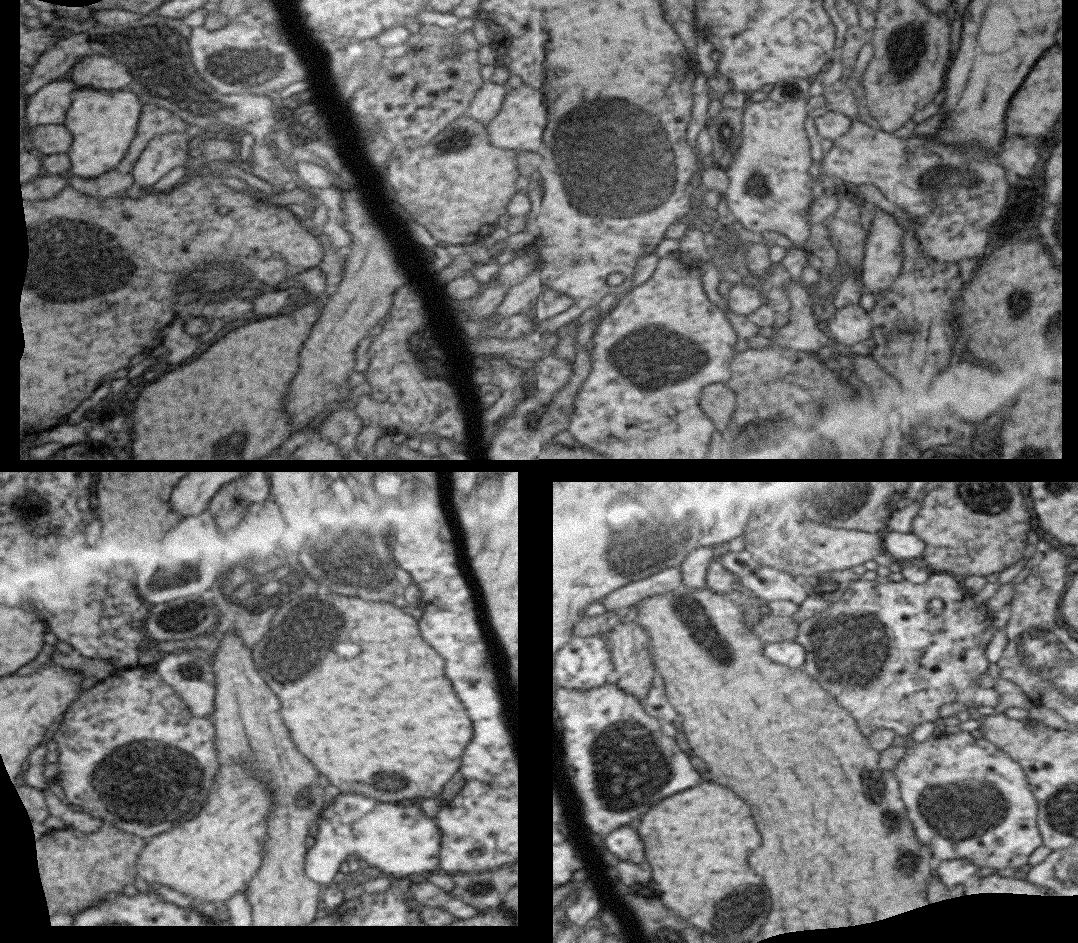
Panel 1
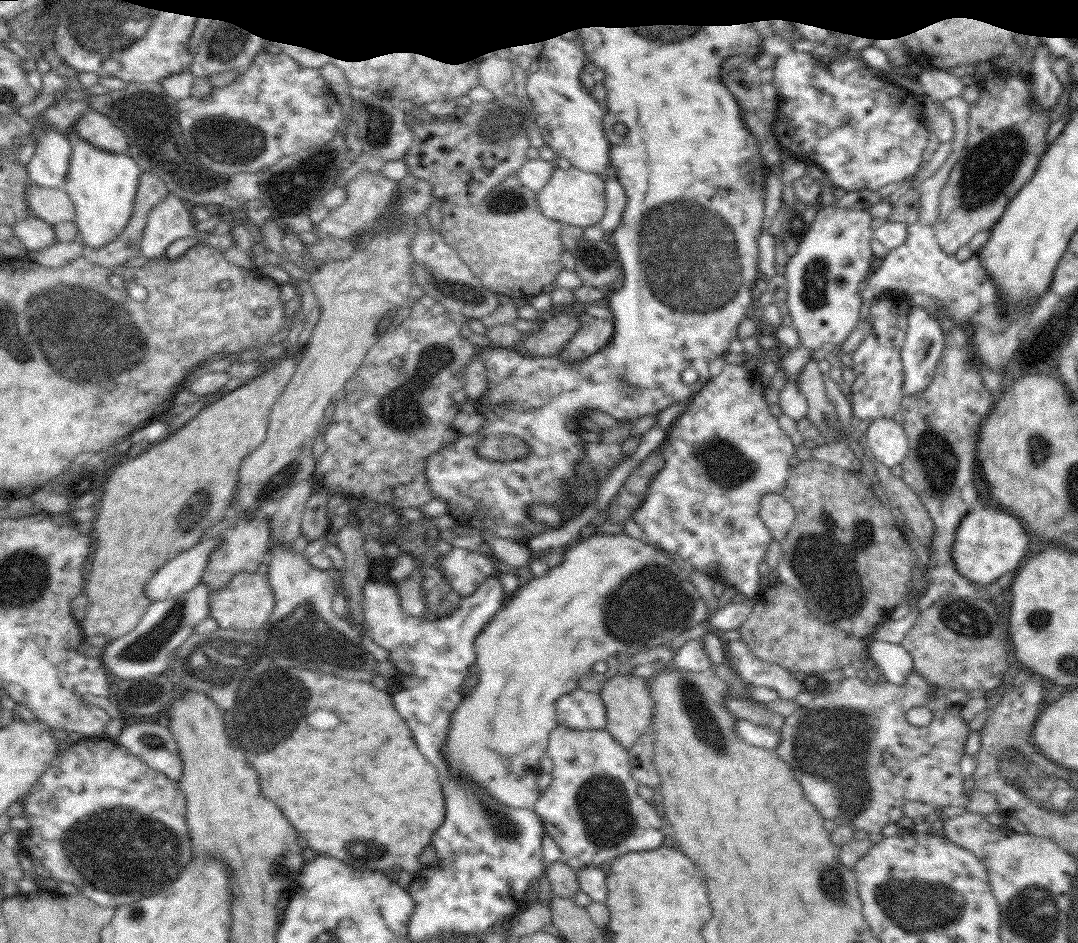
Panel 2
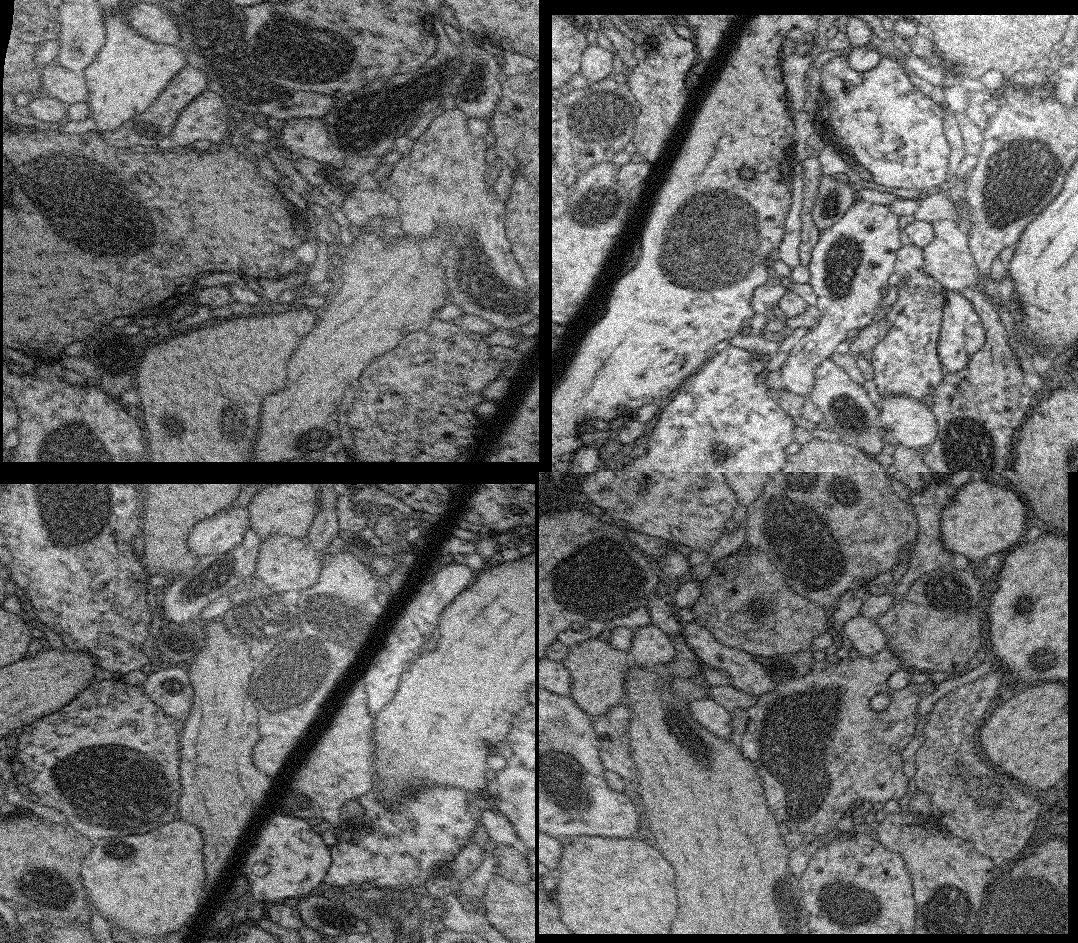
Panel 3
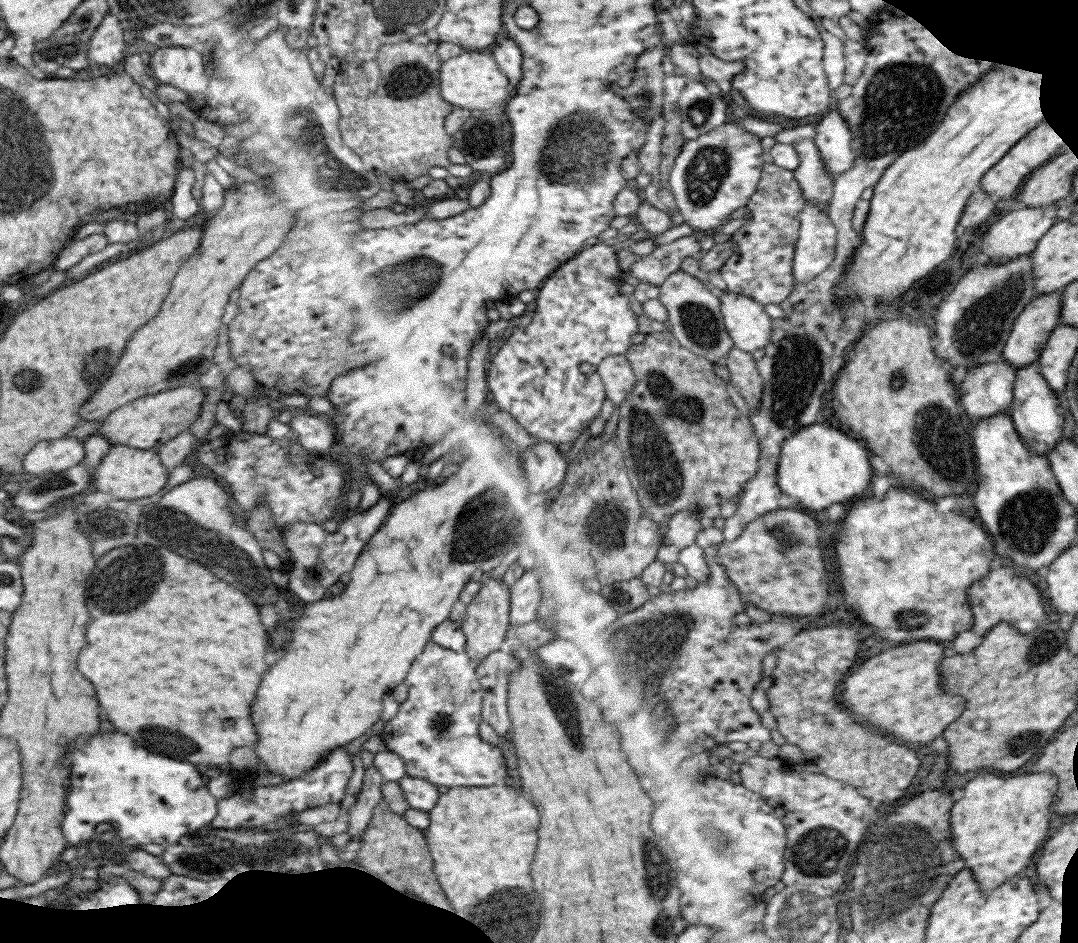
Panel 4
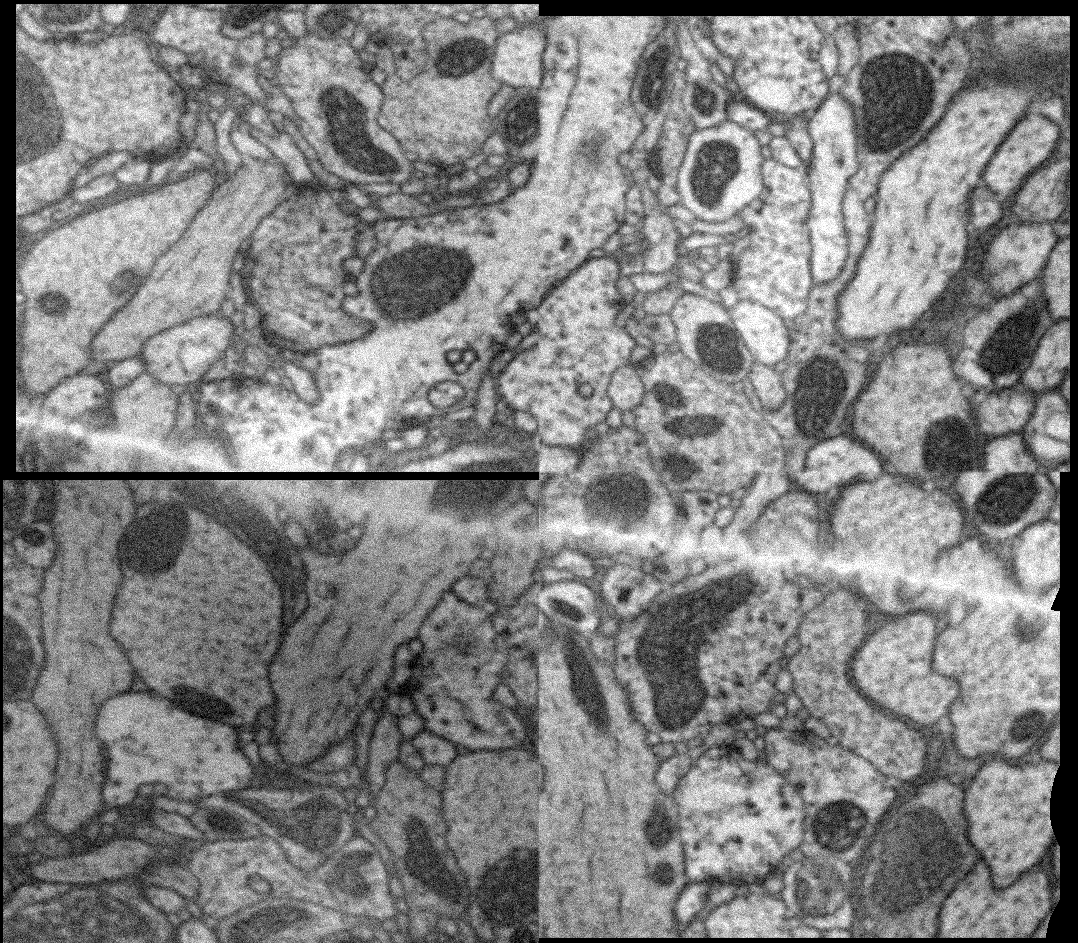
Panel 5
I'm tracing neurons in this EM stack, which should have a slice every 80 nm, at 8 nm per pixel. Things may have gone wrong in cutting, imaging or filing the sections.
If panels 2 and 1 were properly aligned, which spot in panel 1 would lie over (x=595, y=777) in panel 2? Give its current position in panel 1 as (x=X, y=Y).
(x=611, y=727)

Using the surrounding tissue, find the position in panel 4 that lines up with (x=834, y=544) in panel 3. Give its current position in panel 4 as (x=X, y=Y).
(x=678, y=464)

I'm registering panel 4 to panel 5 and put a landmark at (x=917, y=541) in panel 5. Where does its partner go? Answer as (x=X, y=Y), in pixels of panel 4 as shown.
(x=939, y=577)

